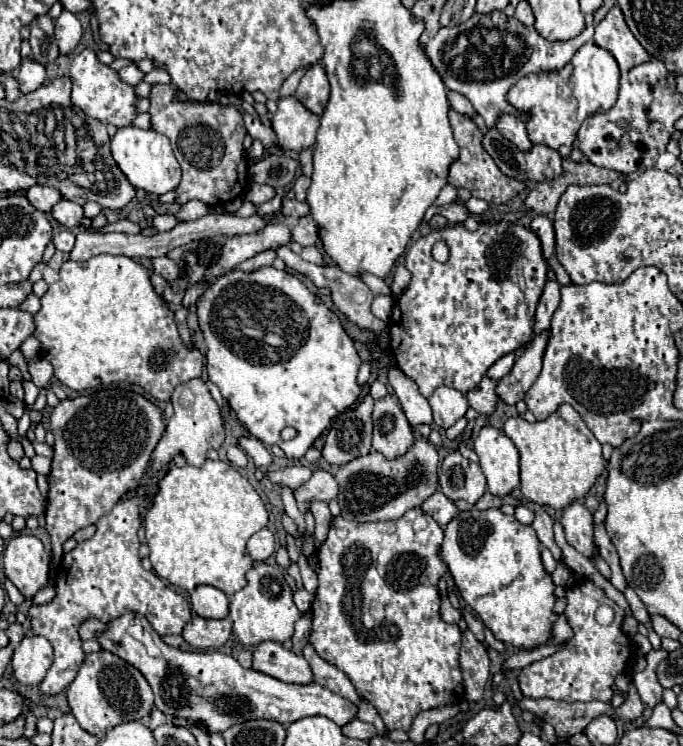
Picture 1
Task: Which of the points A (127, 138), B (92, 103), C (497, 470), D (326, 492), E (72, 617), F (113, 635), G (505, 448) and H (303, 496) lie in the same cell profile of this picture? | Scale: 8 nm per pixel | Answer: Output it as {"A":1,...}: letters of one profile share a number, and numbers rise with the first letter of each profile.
{"A":1,"B":2,"C":3,"D":4,"E":5,"F":6,"G":3,"H":4}

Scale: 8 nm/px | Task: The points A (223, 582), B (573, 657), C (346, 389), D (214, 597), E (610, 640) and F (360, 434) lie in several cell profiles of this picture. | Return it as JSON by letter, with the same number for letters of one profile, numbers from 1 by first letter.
{"A":1,"B":2,"C":3,"D":4,"E":2,"F":5}

